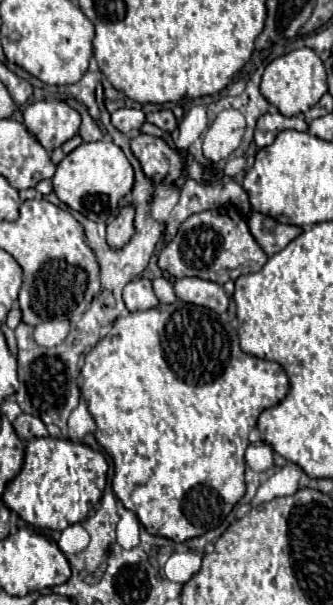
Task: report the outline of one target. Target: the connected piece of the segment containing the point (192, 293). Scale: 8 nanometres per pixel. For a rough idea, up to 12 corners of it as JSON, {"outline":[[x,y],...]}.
{"outline":[[199,277],[175,281],[185,303],[225,313],[229,299],[221,285]]}

